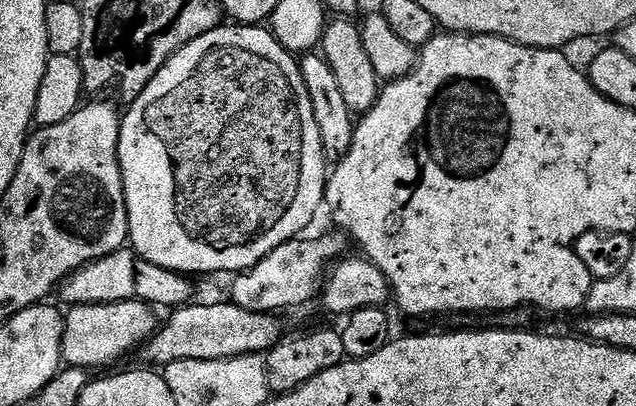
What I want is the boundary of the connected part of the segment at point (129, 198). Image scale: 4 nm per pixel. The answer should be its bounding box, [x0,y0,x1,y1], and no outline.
[118,24,328,276]

